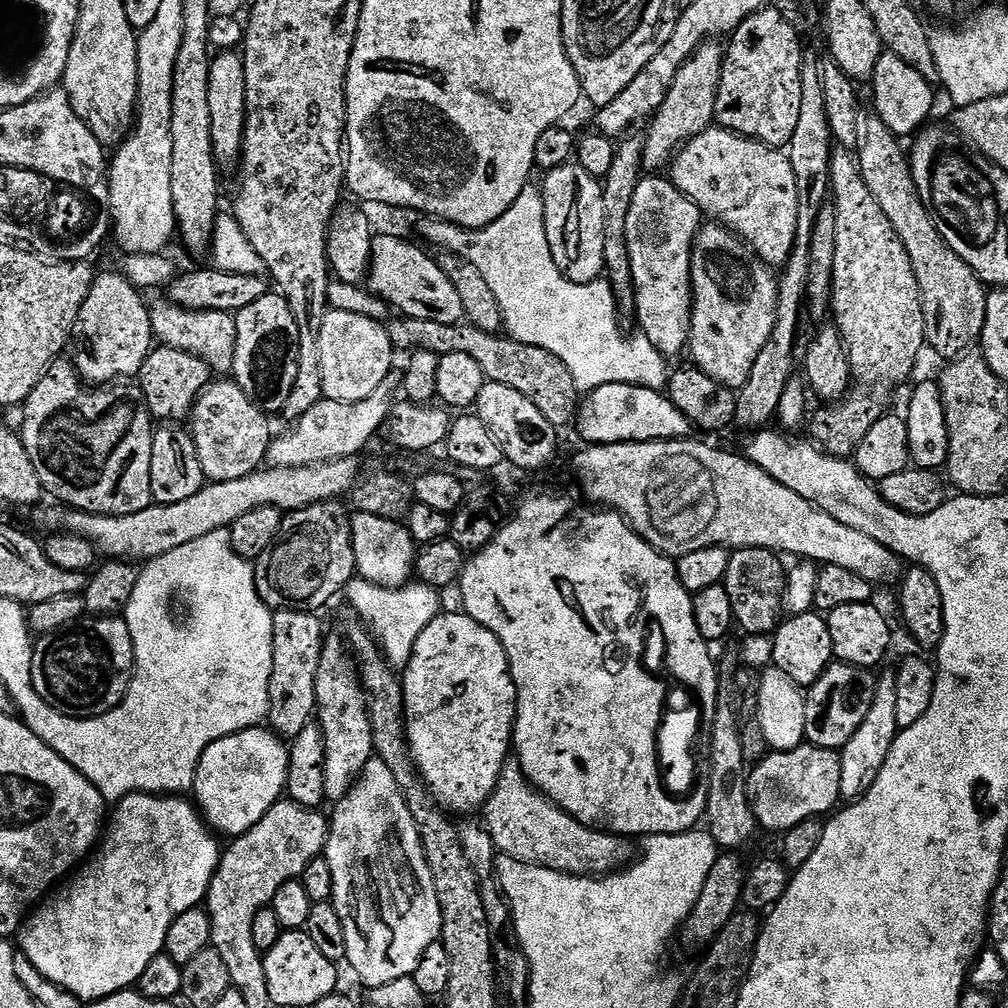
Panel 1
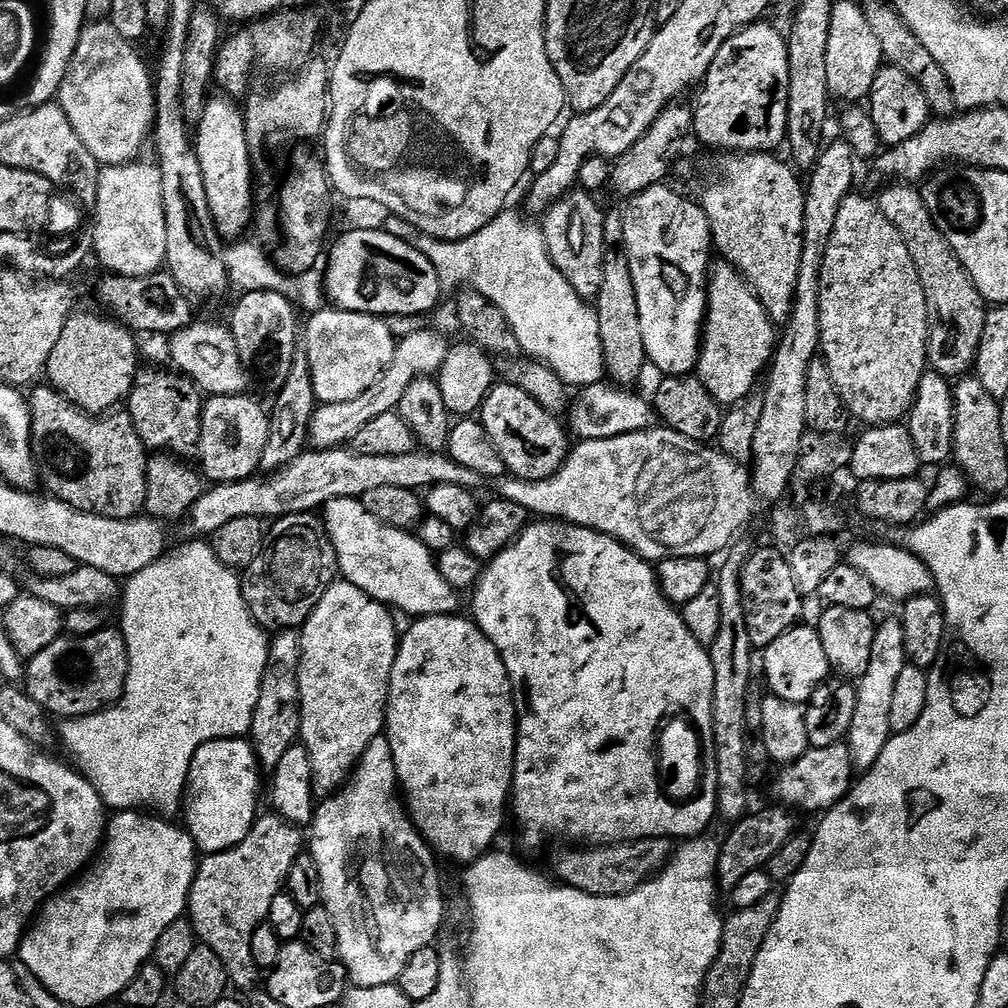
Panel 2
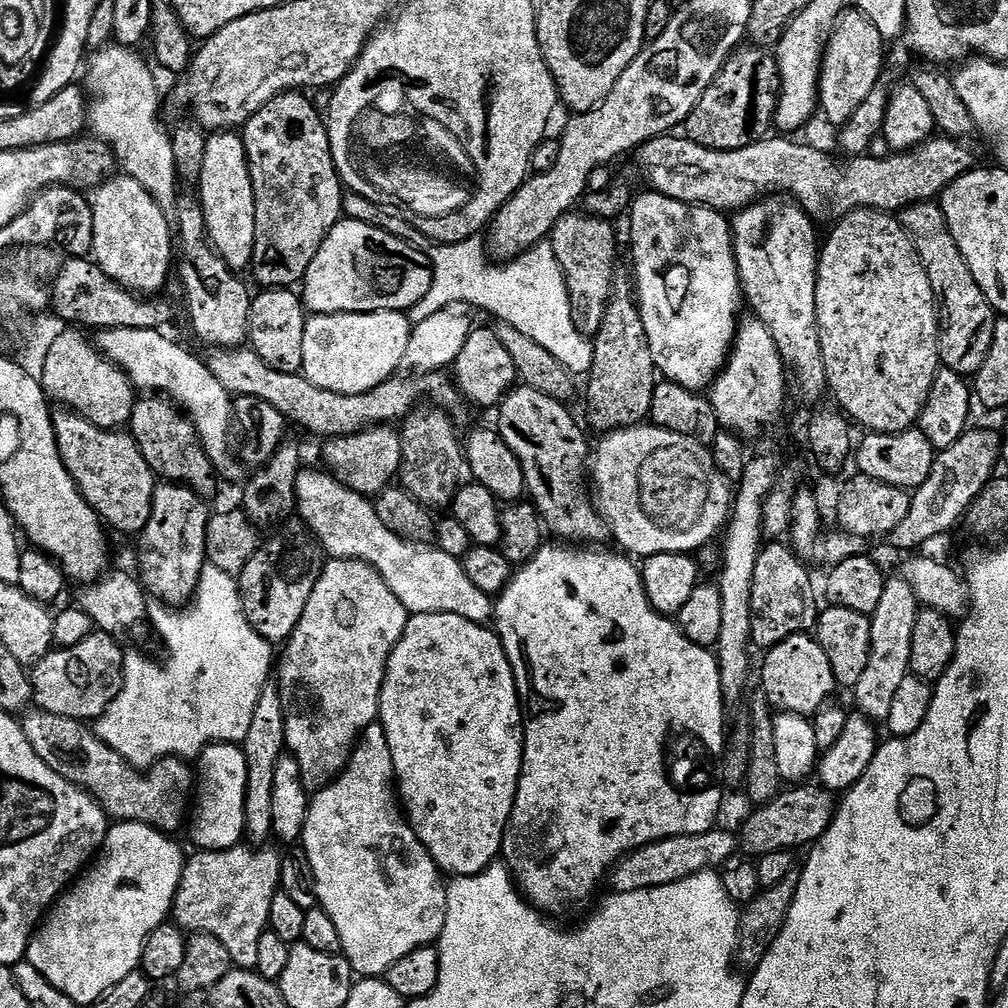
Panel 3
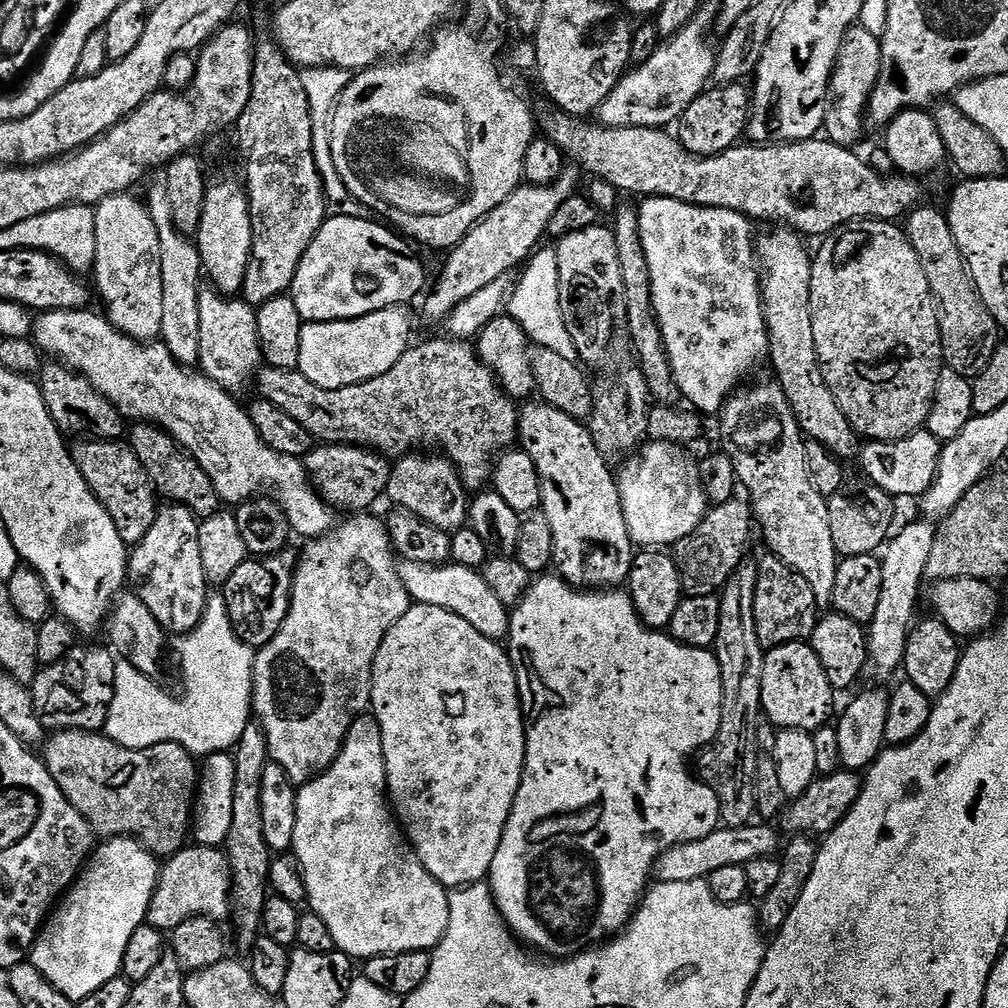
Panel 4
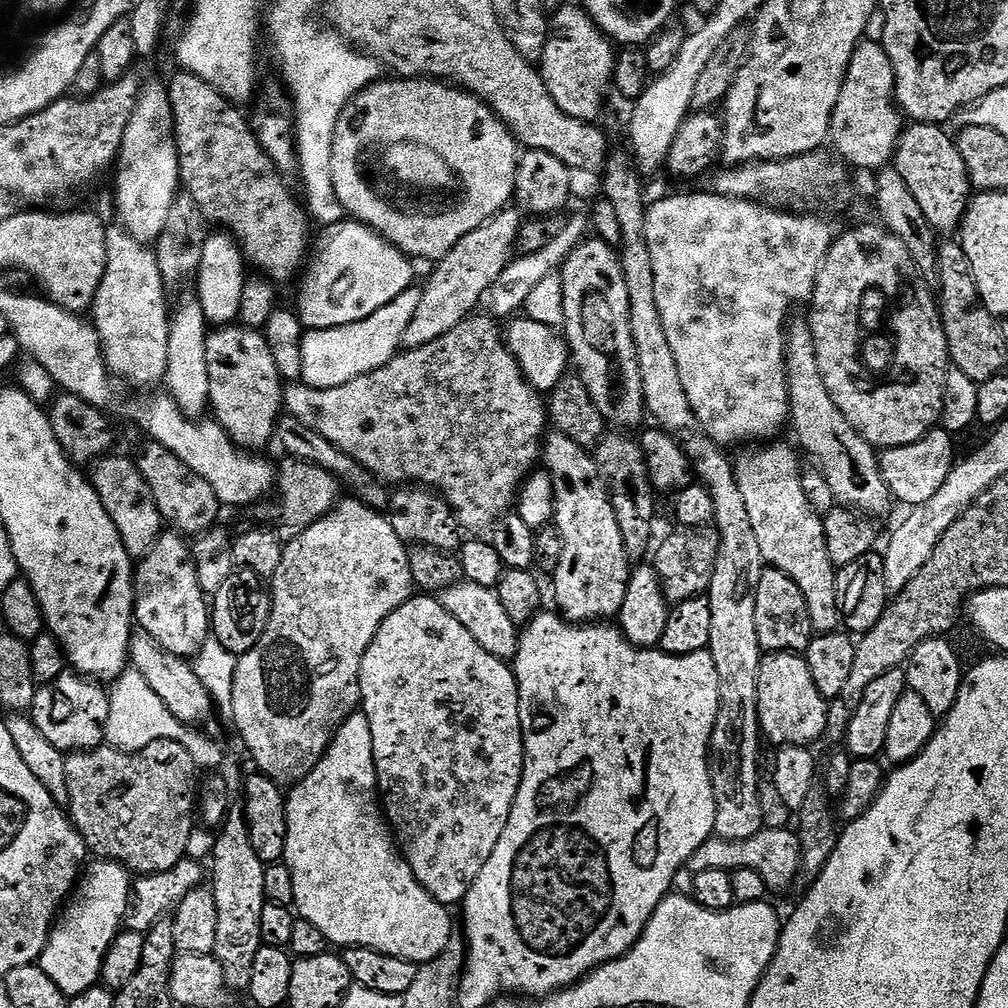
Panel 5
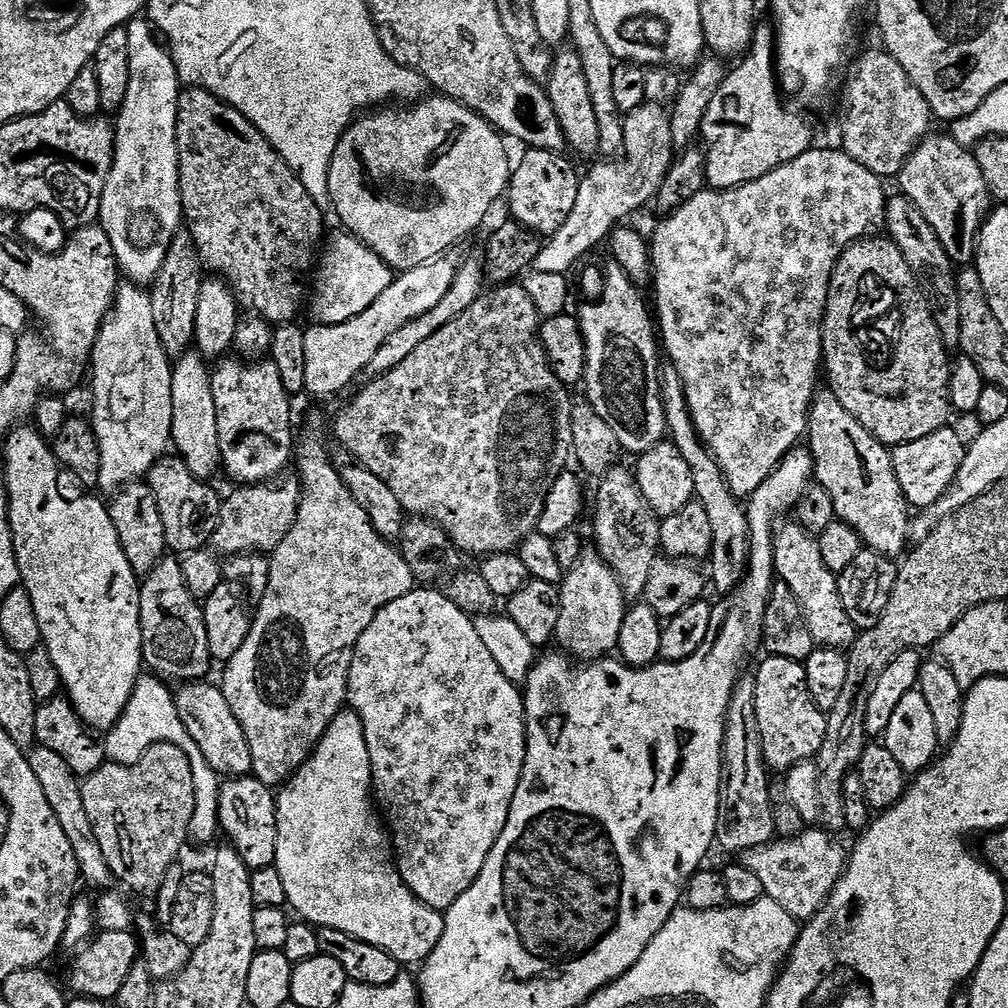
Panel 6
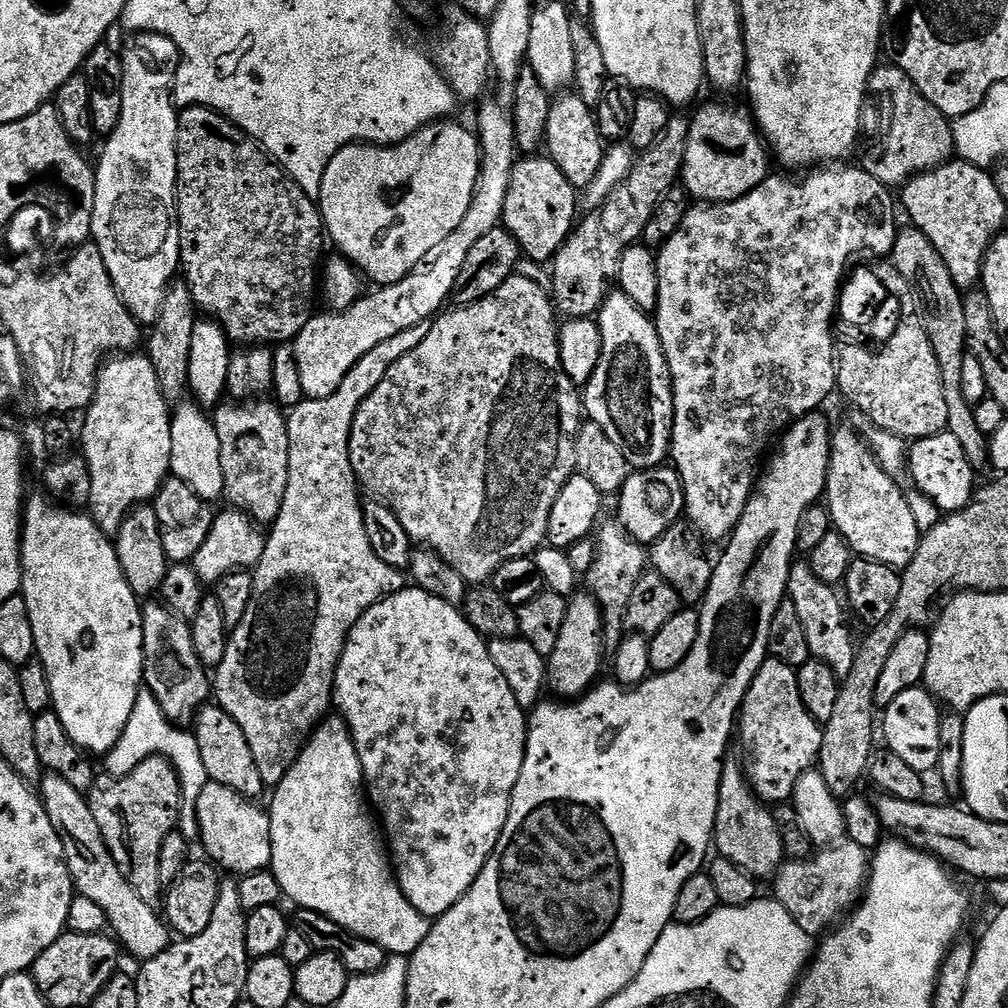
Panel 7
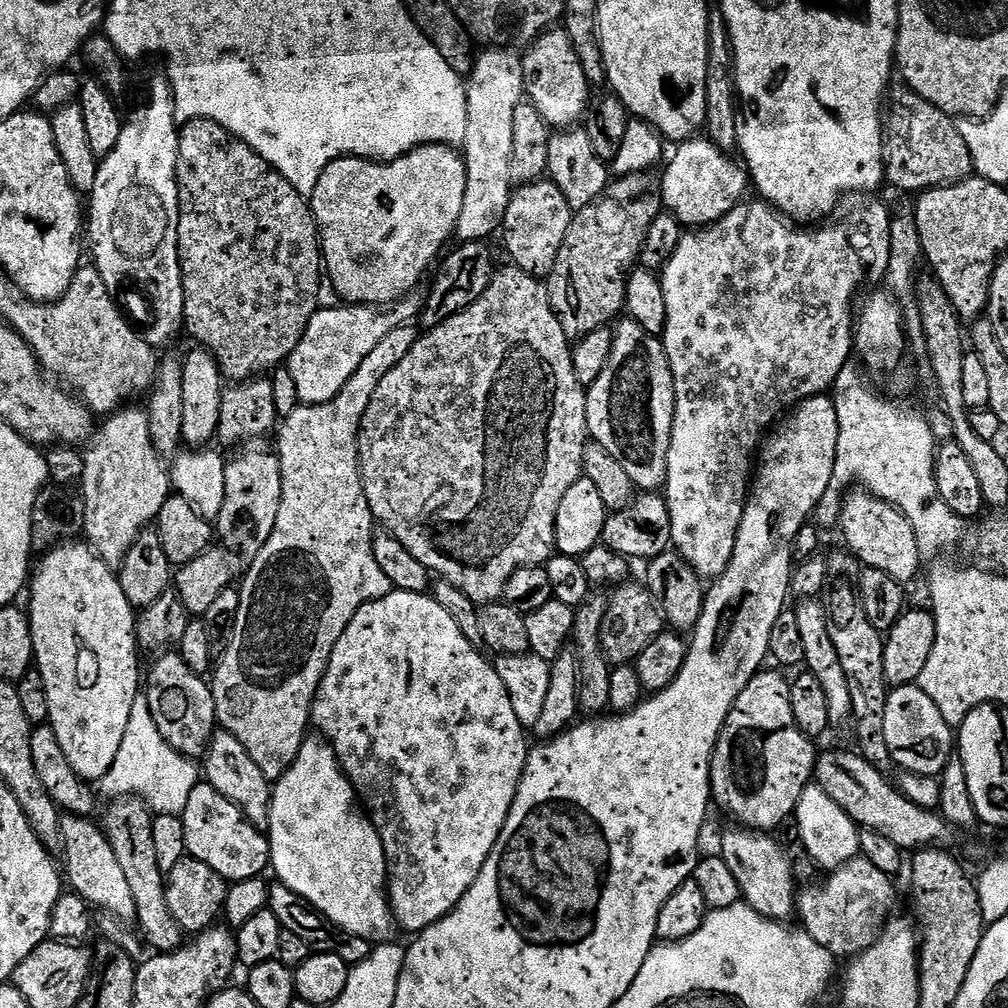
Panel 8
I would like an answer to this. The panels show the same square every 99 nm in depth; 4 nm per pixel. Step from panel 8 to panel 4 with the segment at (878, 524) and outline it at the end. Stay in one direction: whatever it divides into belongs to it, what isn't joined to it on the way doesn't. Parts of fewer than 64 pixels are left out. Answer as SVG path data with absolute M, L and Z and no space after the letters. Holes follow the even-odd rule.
M780 226L775 229L777 232L768 232L764 237L759 237L758 240L758 260L759 260L759 270L760 270L760 290L764 293L764 321L768 327L768 355L767 359L772 360L772 368L776 373L774 373L774 379L777 384L782 386L782 390L786 394L788 399L788 405L794 410L794 418L798 423L800 423L800 431L804 433L808 440L813 440L818 442L822 446L826 446L833 452L836 456L841 458L847 458L847 456L855 457L858 452L858 433L855 428L852 427L851 422L846 418L846 414L838 406L838 402L834 398L834 394L830 394L830 386L826 386L826 378L822 374L820 369L820 363L818 362L818 350L814 346L814 322L812 321L812 315L810 314L810 278L812 277L812 262L813 257L810 255L810 248L808 248L803 239L797 233L789 230L787 227Z

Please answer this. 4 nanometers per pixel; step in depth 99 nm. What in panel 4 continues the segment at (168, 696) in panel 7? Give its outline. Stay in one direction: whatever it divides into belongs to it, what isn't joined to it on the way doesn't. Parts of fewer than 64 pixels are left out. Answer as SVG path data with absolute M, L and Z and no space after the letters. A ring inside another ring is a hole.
M165 503L154 518L146 538L131 549L128 557L127 583L131 591L158 618L165 633L193 632L204 617L210 585L202 570L202 554L198 547L200 520L181 504Z

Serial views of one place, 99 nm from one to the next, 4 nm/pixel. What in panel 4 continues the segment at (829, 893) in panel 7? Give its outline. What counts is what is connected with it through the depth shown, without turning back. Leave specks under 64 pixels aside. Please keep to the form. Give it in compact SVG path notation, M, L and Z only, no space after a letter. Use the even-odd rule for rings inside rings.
M756 822L746 828L721 826L716 831L706 834L706 838L698 838L694 842L674 846L656 859L655 879L661 884L707 880L710 874L714 874L714 870L726 866L744 865L756 856L776 856L778 852L778 844L776 848L777 829L773 828L764 822Z

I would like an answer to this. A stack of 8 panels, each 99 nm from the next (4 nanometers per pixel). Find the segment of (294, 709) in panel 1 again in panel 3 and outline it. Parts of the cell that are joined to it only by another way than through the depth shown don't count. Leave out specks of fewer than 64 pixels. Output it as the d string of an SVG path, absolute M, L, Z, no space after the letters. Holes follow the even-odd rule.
M269 686L258 698L258 706L254 706L254 718L250 721L250 731L242 742L246 754L246 822L244 830L247 839L253 845L260 846L264 839L272 836L274 826L273 803L274 766L278 766L278 758L285 755L284 707L280 701L280 693L275 687Z

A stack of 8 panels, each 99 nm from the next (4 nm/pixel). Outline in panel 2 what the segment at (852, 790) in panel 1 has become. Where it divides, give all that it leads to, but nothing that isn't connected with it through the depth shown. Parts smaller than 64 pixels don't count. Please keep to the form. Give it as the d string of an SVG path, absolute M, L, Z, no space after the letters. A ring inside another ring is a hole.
M899 619L879 621L874 638L874 654L870 654L870 667L864 676L859 677L856 693L858 707L854 710L854 722L846 737L848 749L852 754L852 767L857 773L869 772L878 762L878 754L886 750L886 742L893 735L890 726L890 710L894 699L894 690L902 670L909 664L906 654L906 634Z

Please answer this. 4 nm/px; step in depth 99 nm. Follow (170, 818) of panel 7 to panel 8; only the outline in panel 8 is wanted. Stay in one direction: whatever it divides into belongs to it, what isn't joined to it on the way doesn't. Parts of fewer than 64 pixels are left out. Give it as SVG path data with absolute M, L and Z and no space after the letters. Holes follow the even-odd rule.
M135 796L116 798L109 804L112 805L108 808L104 824L108 841L114 846L114 854L118 854L118 862L126 873L130 894L134 894L139 935L146 941L147 947L157 953L175 952L182 944L182 929L170 914L170 906L166 906L166 874L158 866L158 853L154 851L153 809Z

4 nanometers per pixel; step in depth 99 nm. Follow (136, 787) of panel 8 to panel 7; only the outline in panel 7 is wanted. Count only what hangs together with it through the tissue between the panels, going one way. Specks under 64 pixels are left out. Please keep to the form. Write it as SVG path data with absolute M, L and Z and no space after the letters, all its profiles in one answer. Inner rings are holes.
M141 690L134 702L134 714L130 714L130 722L126 722L126 730L122 734L122 738L118 738L118 742L108 752L106 757L107 775L117 777L130 774L130 770L134 770L144 760L149 760L151 756L166 757L180 773L178 828L189 837L199 837L200 827L196 821L198 794L202 794L202 786L206 786L209 779L206 774L206 766L202 766L202 754L198 750L198 742L191 731L185 730L165 718L154 693Z

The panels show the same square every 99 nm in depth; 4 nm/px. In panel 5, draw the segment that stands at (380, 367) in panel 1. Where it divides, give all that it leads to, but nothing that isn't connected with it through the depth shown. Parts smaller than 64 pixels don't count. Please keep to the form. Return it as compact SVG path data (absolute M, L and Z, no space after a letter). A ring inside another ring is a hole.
M413 286L398 294L394 302L382 306L370 318L337 328L317 328L305 331L302 342L302 380L311 388L342 386L367 372L389 364L401 351L403 335L417 312L421 289Z

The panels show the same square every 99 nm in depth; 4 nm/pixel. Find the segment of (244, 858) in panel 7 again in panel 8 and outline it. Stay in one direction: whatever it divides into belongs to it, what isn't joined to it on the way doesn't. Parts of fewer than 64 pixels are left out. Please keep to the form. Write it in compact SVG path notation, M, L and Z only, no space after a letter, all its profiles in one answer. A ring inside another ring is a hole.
M197 782L190 792L190 802L186 802L183 817L186 830L187 855L198 862L206 862L222 879L229 882L249 880L255 876L263 877L269 871L272 851L268 845L267 835L255 828L244 817L242 810L230 802L214 786L207 782Z

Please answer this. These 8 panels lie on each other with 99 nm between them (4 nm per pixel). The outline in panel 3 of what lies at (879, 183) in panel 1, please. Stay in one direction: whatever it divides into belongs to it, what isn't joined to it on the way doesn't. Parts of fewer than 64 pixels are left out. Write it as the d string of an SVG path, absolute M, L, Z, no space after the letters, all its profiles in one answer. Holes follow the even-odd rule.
M939 203L911 204L898 213L898 219L912 240L918 258L930 278L930 286L938 298L940 363L959 376L975 377L982 362L986 362L986 354L990 354L990 342L994 342L998 313L990 306L986 294L982 294L978 282L974 282L974 274L970 274L966 258L962 258L962 250L958 250L950 234L950 226Z

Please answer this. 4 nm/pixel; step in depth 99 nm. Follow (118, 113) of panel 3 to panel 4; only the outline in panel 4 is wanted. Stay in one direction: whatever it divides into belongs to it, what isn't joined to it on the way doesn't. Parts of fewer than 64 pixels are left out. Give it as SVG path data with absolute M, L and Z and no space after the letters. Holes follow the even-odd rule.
M163 182L156 185L146 195L148 212L158 226L158 246L162 246L162 330L159 339L174 354L179 364L199 365L200 324L198 322L198 302L202 287L202 265L200 252L189 237L184 236L178 226L174 226L174 214L170 210L170 198L166 195Z

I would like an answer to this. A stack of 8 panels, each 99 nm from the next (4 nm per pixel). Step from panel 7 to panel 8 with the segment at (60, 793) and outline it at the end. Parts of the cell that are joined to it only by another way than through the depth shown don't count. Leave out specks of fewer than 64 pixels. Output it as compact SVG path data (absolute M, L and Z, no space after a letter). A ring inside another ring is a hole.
M61 815L62 838L64 839L63 858L66 866L66 884L71 891L77 892L93 909L109 912L109 917L121 922L136 920L134 894L126 883L126 873L114 854L114 846L108 841L107 831L96 825L95 819L87 816ZM68 870L68 872L67 872ZM130 920L130 921L128 921Z

